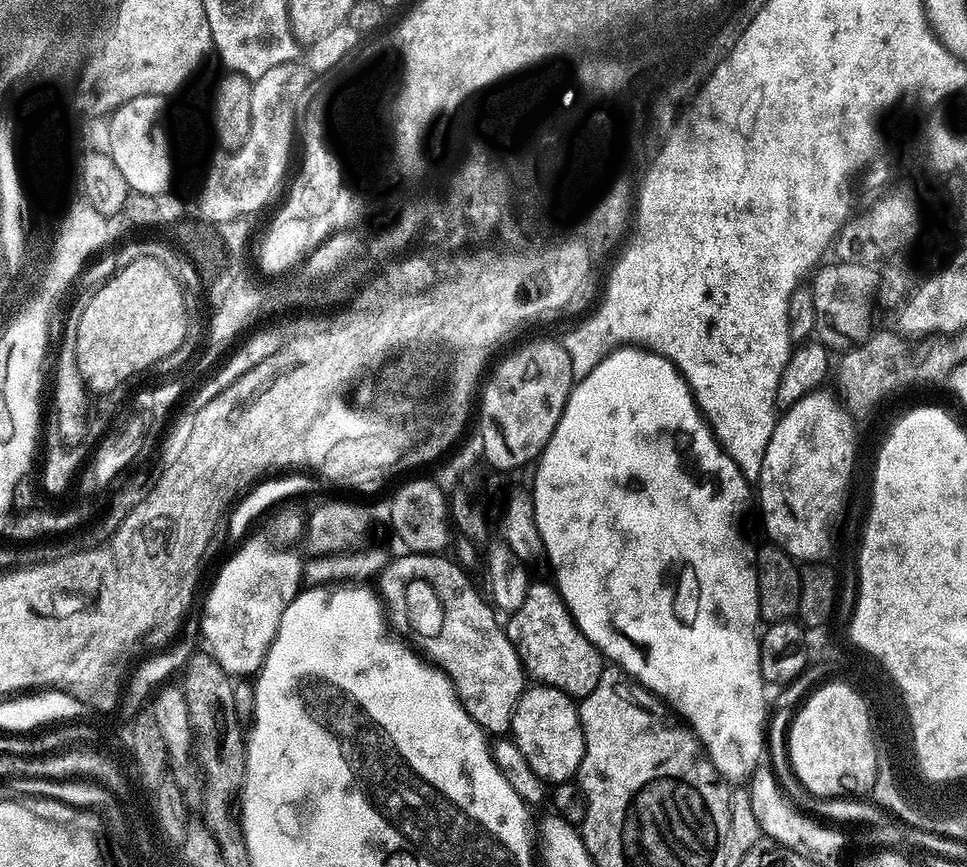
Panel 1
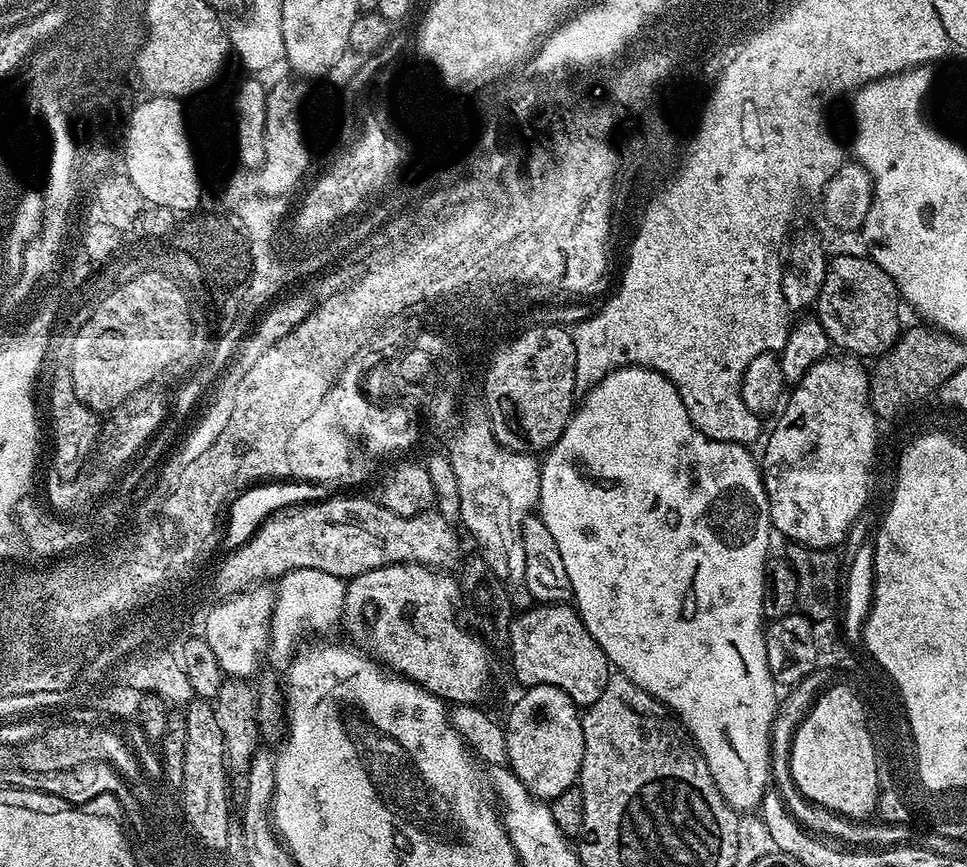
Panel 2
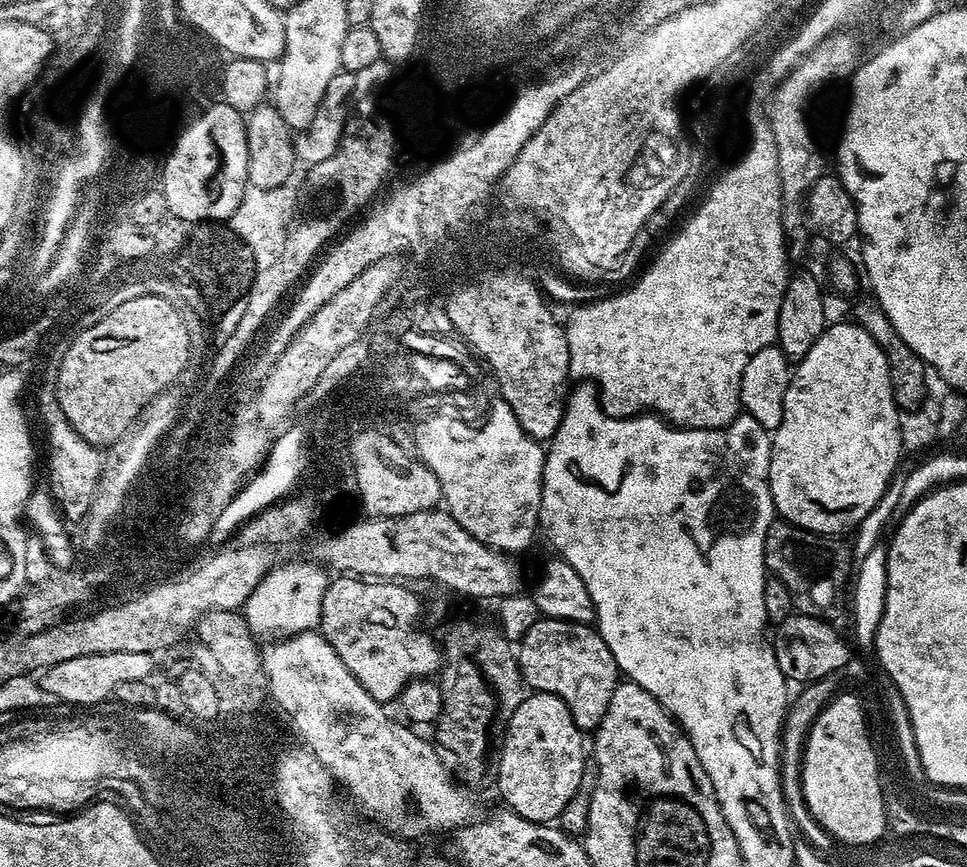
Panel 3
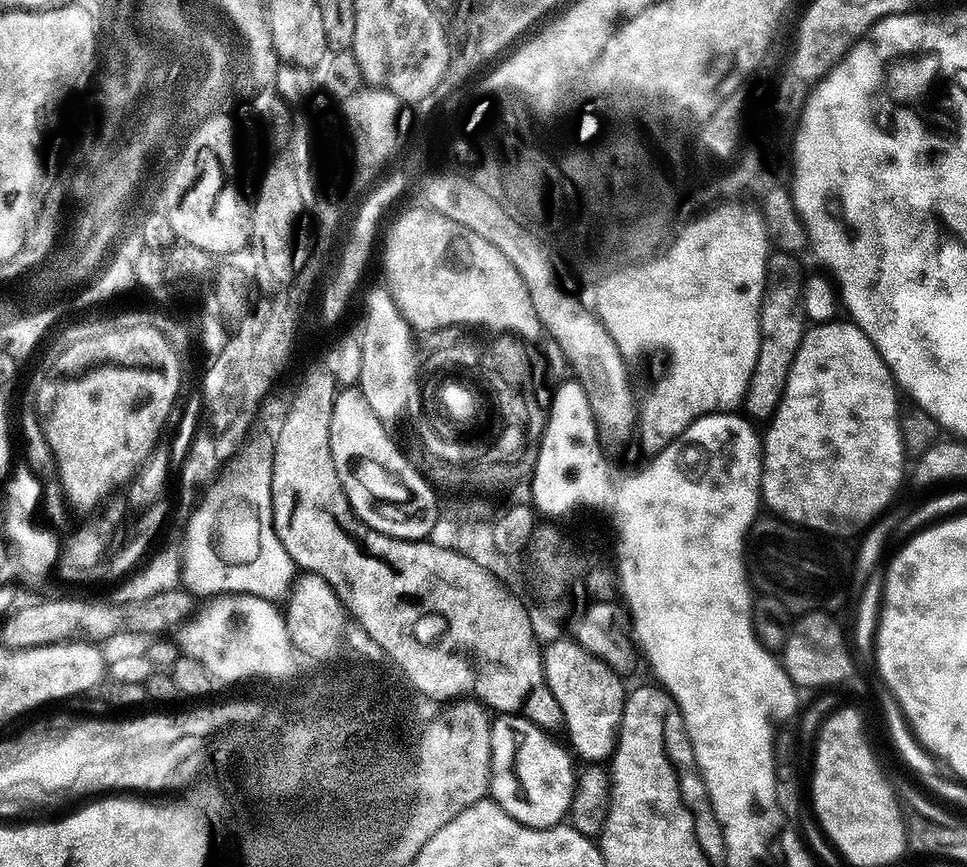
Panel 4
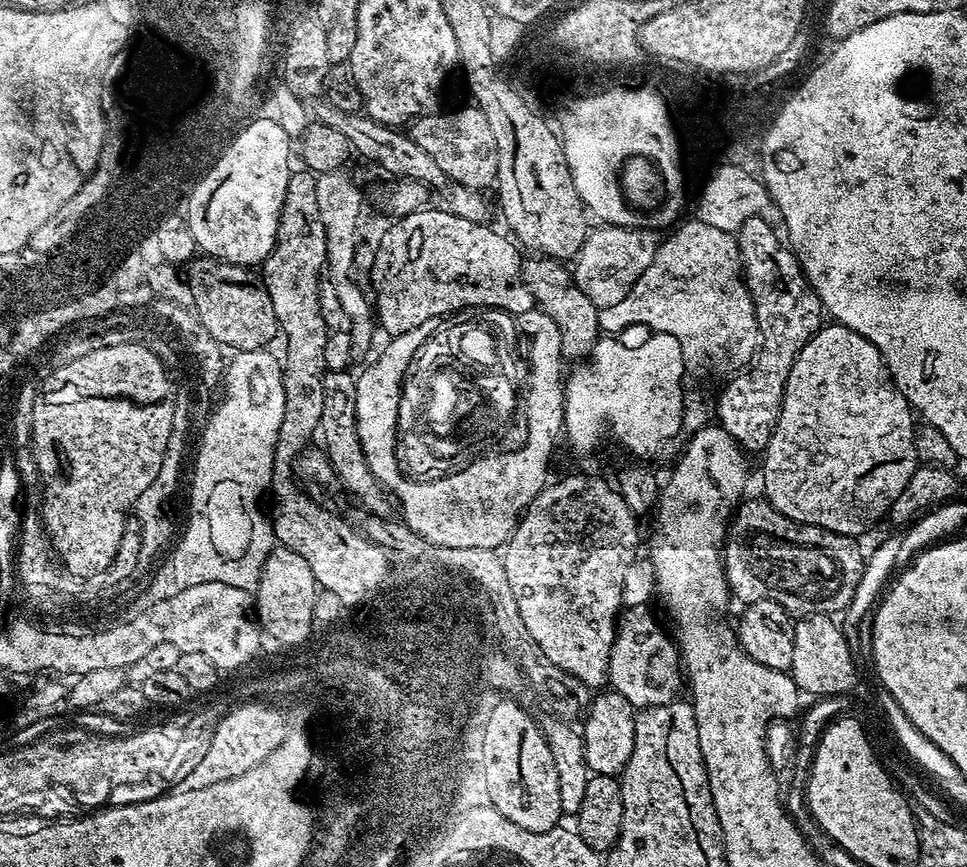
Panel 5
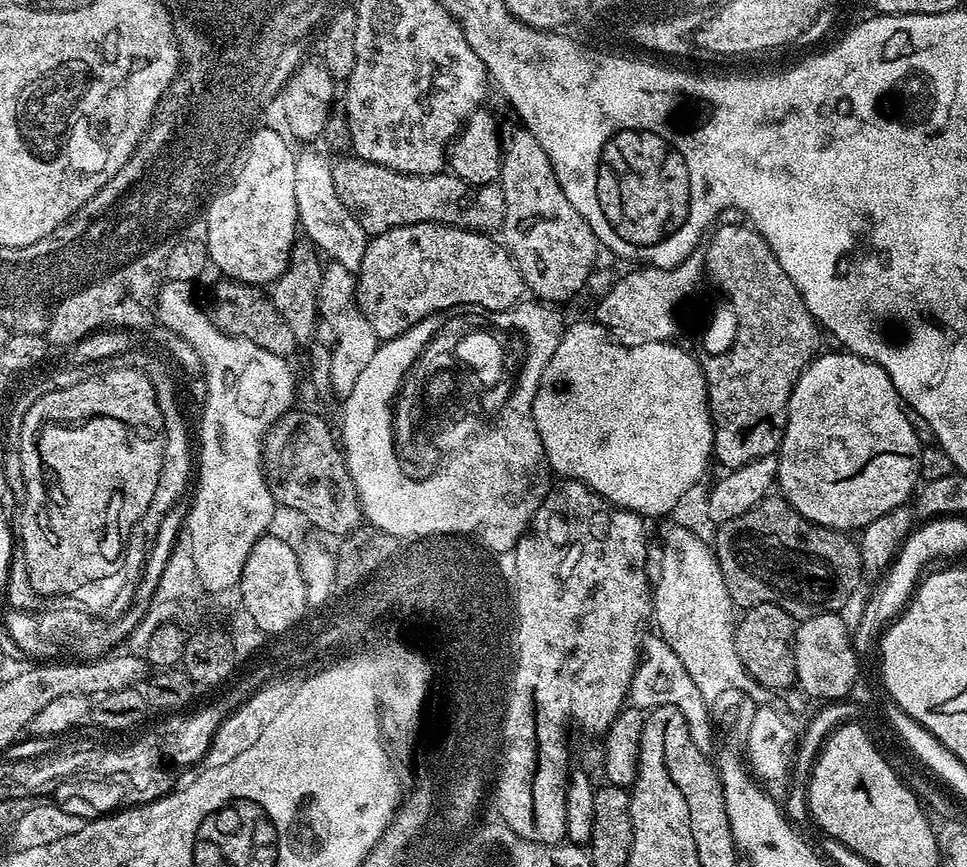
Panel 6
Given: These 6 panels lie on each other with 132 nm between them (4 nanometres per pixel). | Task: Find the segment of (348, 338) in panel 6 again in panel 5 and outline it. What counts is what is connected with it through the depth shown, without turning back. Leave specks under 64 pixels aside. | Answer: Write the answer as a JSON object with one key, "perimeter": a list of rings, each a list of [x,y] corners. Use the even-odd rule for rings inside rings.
{"perimeter":[[[339,168],[316,176],[315,198],[318,203],[318,214],[322,219],[322,228],[326,231],[327,262],[324,271],[326,280],[327,283],[329,280],[338,304],[350,322],[348,331],[352,350],[359,356],[369,348],[374,330],[376,331],[376,320],[371,303],[367,295],[353,282],[351,272],[355,250],[364,240],[362,238],[364,232],[359,228],[364,196],[346,170]]]}

